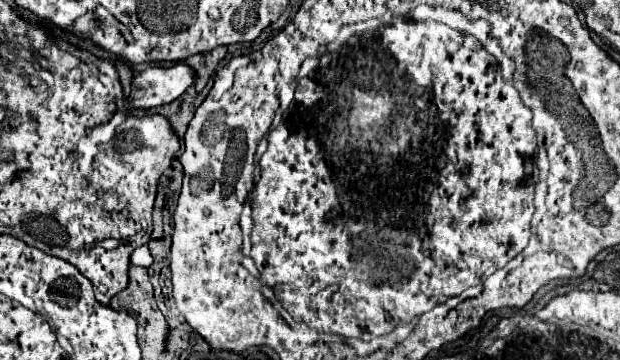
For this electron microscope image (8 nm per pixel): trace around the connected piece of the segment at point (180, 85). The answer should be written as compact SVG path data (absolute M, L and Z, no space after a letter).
M185 63L171 67L149 67L133 77L129 105L135 109L151 109L175 101L193 85L193 69Z

